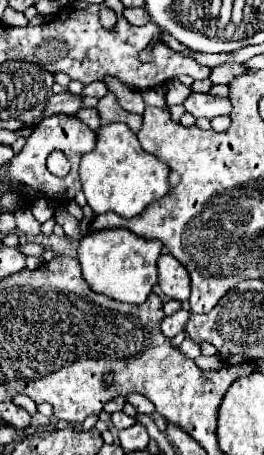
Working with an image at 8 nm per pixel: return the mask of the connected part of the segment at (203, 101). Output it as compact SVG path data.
M192 92L184 100L184 108L194 118L204 116L208 120L212 120L214 116L228 116L232 112L232 104L228 98L218 98L212 94L196 94L196 92Z

